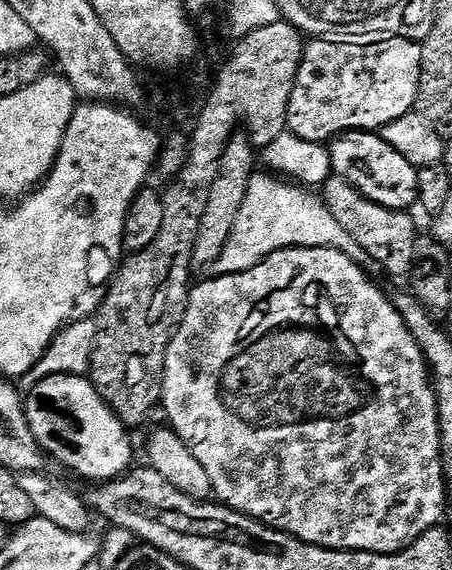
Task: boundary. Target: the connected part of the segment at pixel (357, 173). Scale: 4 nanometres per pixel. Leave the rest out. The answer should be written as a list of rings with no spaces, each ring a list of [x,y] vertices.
[[[347,131],[333,138],[328,147],[332,171],[374,203],[391,210],[407,210],[418,203],[418,169],[390,148],[378,133]]]

